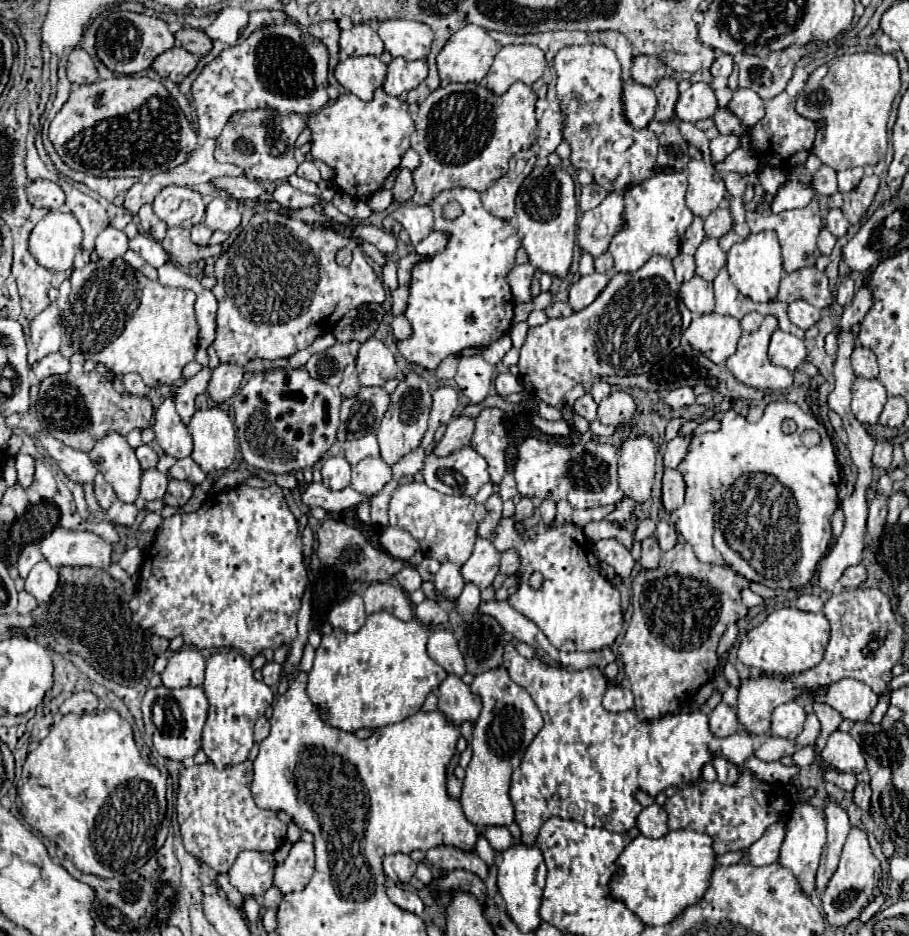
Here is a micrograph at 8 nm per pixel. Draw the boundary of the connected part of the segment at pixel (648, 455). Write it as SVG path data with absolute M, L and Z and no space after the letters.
M648 436L628 438L618 460L618 484L624 496L642 504L650 498L654 482L656 446Z

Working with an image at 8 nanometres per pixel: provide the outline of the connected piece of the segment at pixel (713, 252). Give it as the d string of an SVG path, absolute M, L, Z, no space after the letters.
M706 238L698 246L694 258L696 258L696 276L708 282L712 282L718 270L726 266L726 252L720 248L718 240L712 240L712 238Z

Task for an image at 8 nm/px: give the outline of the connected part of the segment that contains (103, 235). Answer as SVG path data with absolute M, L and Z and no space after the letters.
M114 226L104 228L96 238L96 254L102 260L115 260L124 256L128 250L128 238L122 230L116 230Z

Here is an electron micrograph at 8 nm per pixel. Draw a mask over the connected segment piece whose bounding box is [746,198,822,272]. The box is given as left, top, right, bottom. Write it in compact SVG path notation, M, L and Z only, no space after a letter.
M814 198L806 208L802 210L786 210L780 214L758 214L758 212L746 212L746 222L750 226L750 232L764 232L772 230L778 234L780 246L782 246L782 260L784 260L784 270L794 272L806 266L814 266L820 250L816 246L816 238L820 234L822 222L820 222L820 210L818 210L818 198Z

